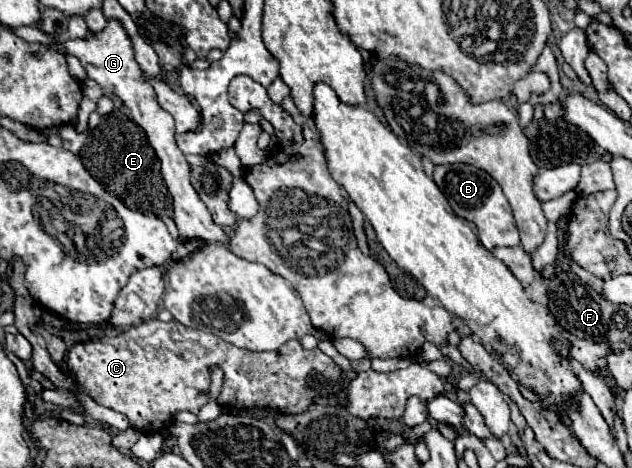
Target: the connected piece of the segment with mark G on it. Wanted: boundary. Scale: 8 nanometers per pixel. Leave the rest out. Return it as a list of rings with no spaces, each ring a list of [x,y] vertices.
[[[108,20],[108,26],[98,34],[88,34],[86,38],[76,38],[76,40],[68,38],[62,42],[48,44],[46,48],[56,50],[64,56],[68,56],[68,54],[76,56],[80,60],[80,64],[84,66],[84,70],[88,72],[88,78],[98,82],[106,96],[114,94],[130,108],[132,118],[146,132],[148,142],[160,160],[162,178],[164,178],[168,192],[172,194],[172,200],[174,200],[174,222],[178,226],[178,232],[184,238],[200,238],[204,242],[226,242],[230,236],[224,232],[224,228],[220,228],[212,222],[210,212],[206,210],[200,196],[196,194],[196,190],[190,184],[190,166],[186,162],[186,156],[178,150],[176,140],[174,140],[174,118],[158,106],[152,86],[144,80],[144,72],[134,62],[134,50],[130,46],[130,38],[124,32],[122,24],[116,20]]]

